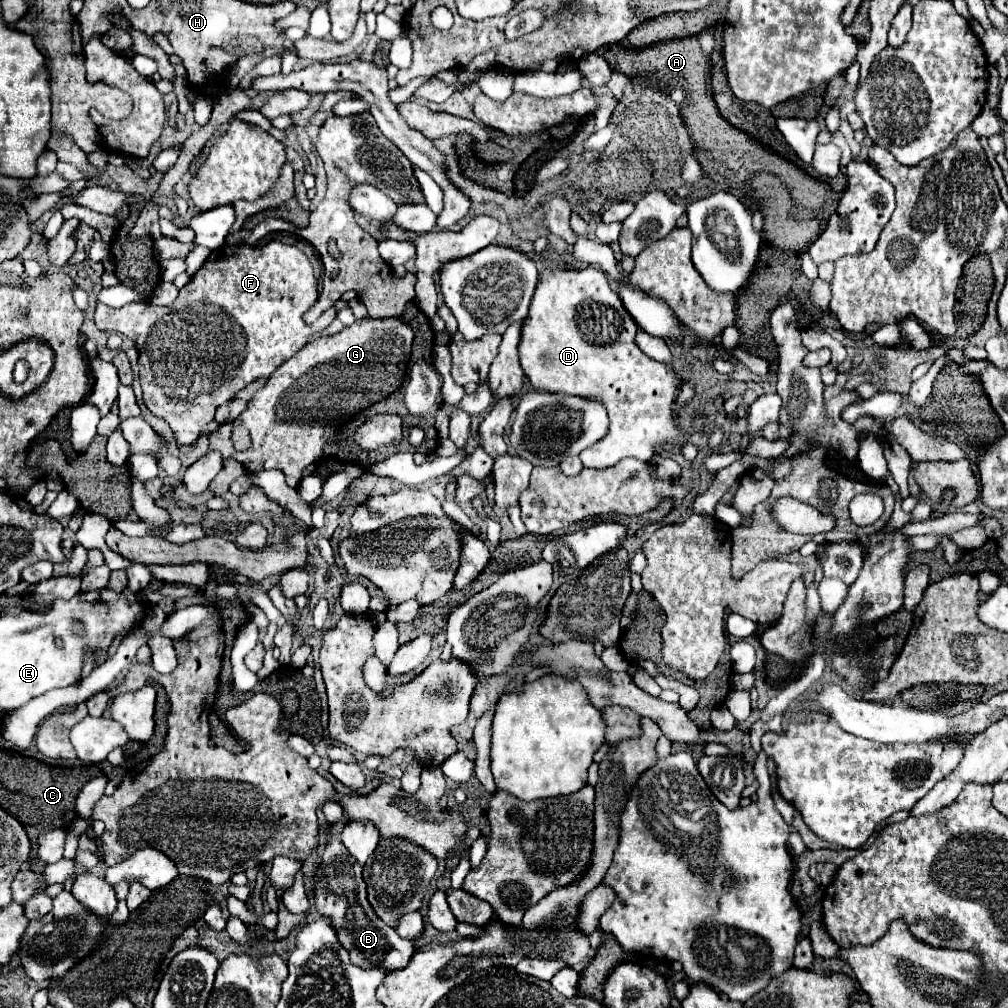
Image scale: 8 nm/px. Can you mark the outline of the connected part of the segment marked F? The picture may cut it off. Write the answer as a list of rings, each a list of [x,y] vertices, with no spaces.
[[[269,242],[265,246],[229,246],[229,244],[223,244],[221,248],[213,250],[209,254],[209,258],[205,260],[205,264],[201,266],[201,270],[189,280],[187,286],[181,288],[179,292],[179,298],[171,304],[171,308],[149,308],[149,304],[145,302],[139,302],[139,304],[127,304],[123,308],[111,308],[111,306],[105,306],[105,304],[97,304],[97,310],[95,310],[95,324],[99,330],[107,330],[107,332],[119,332],[119,334],[125,334],[127,338],[133,338],[135,344],[137,344],[137,350],[139,350],[139,378],[141,378],[141,388],[143,388],[143,400],[145,400],[145,406],[155,414],[155,416],[161,416],[169,422],[171,430],[175,432],[177,436],[177,444],[193,444],[203,426],[207,426],[213,416],[215,416],[215,410],[229,402],[237,392],[241,392],[249,382],[257,380],[257,378],[265,378],[265,376],[271,376],[285,360],[289,360],[293,354],[297,354],[309,340],[309,336],[325,330],[333,320],[335,320],[335,310],[327,310],[323,312],[313,324],[307,324],[303,320],[303,314],[307,310],[311,310],[317,302],[317,280],[313,276],[313,268],[309,264],[309,258],[305,256],[305,252],[301,252],[299,248],[295,246],[289,246],[289,244],[283,244],[283,242]]]

